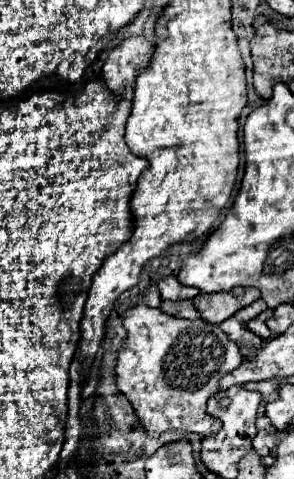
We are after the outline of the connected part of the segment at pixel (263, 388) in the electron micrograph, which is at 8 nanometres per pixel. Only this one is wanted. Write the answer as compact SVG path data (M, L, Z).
M270 379L270 381L260 381L256 391L262 395L262 405L260 405L260 411L258 415L264 415L264 405L270 403L272 399L276 399L276 387L278 387L278 381L276 379Z

